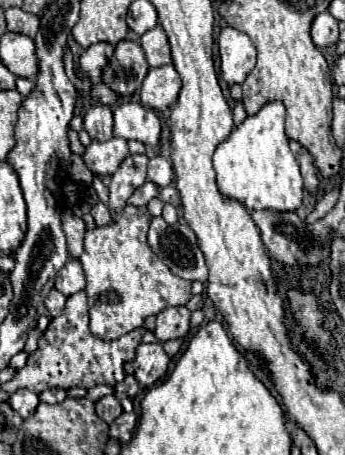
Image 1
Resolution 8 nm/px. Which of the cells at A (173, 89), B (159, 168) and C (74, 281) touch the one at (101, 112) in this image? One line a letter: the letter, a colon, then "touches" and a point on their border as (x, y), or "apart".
A: apart
B: apart
C: apart

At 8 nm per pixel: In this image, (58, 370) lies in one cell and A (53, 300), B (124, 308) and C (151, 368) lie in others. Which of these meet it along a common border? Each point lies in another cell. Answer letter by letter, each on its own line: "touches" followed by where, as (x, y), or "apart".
A: touches (62, 310)
B: touches (99, 337)
C: touches (134, 354)

